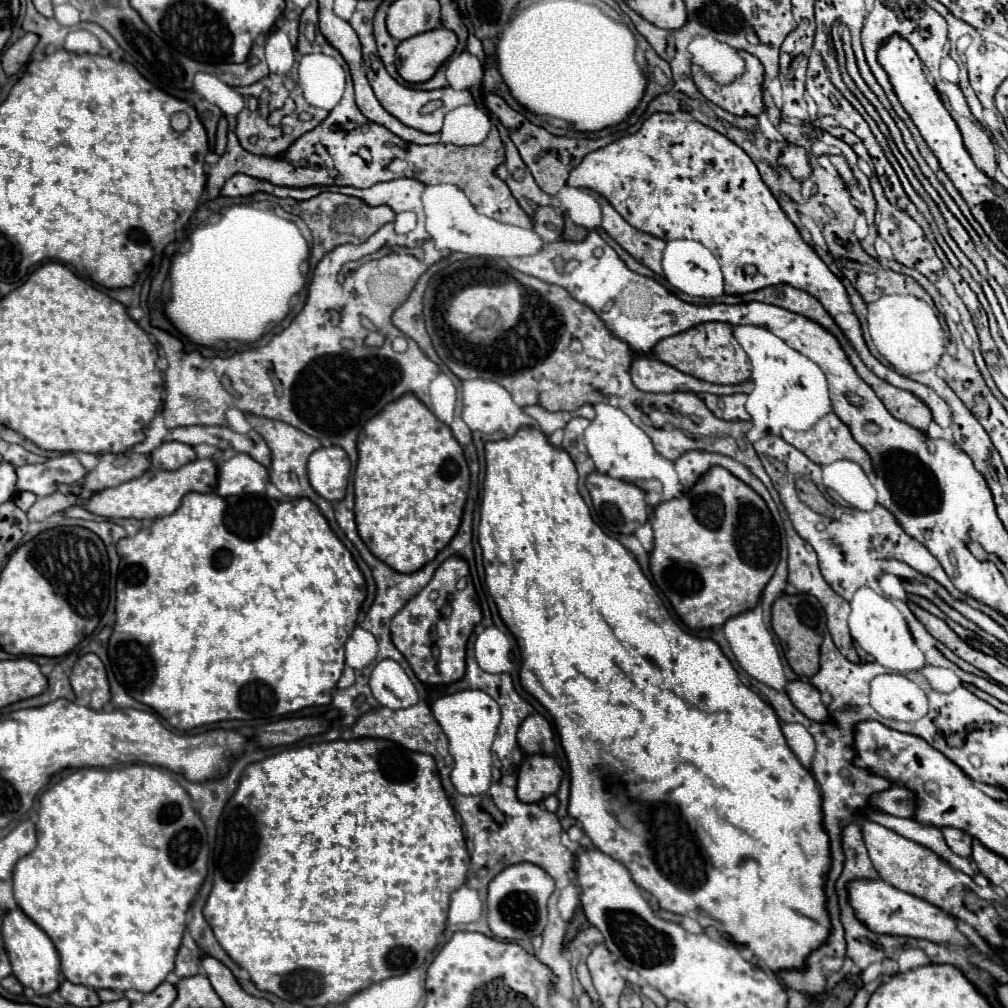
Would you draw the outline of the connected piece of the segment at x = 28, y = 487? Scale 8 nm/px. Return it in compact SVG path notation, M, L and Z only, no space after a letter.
M59 455L37 465L15 467L17 473L17 491L31 491L35 495L49 495L63 485L81 483L85 469L73 455Z

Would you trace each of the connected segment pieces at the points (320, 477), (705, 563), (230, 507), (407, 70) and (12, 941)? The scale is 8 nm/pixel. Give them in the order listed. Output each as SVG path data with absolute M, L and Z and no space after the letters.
M321 447L307 463L311 487L327 501L341 501L349 479L349 459L341 447Z
M719 465L711 467L709 471L705 471L693 487L689 487L689 489L683 491L681 497L675 497L675 499L669 499L669 501L661 501L659 505L655 505L653 507L651 527L653 527L653 551L649 553L649 569L651 569L651 575L653 575L655 583L657 583L657 587L665 593L665 597L673 605L675 613L691 629L721 627L729 617L753 609L757 605L759 597L761 597L761 591L765 589L765 585L773 577L775 567L779 563L779 529L777 529L777 525L775 525L775 521L773 521L773 517L769 513L769 507L765 505L765 501L747 483L743 483L741 479L737 479L733 473L729 473L725 467L719 467Z
M187 493L173 515L153 521L149 529L141 529L135 537L125 537L117 543L121 557L117 577L117 619L109 639L111 671L123 689L139 703L149 705L169 725L179 731L189 731L201 725L211 725L227 719L275 719L305 707L329 705L333 691L345 667L345 641L357 625L357 613L365 599L365 579L345 545L327 525L317 505L311 501L273 501L265 495L219 497L217 493Z
M445 27L415 35L411 39L405 39L397 47L397 59L401 63L401 67L397 71L407 83L425 83L449 59L449 55L455 51L455 47L457 47L457 35Z
M13 909L5 913L3 921L3 941L9 955L9 961L13 965L13 975L19 979L23 987L31 987L37 995L51 995L61 985L61 965L59 965L59 953L53 945L53 941L47 937L43 929L39 929L21 909Z

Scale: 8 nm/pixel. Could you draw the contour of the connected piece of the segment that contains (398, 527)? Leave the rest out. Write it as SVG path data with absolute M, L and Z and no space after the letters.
M413 393L391 401L373 421L367 421L365 429L357 439L359 463L354 474L355 523L359 537L367 549L387 563L393 571L415 573L425 563L433 561L435 555L449 545L459 529L467 491L469 471L463 451L449 427L445 427Z

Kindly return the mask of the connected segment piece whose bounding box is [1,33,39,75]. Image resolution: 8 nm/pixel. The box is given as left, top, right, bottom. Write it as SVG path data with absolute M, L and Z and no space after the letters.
M25 33L17 43L13 43L3 55L1 55L1 65L3 65L3 71L7 75L15 75L27 61L29 61L29 55L33 51L33 47L37 45L39 41L39 35L35 33Z

